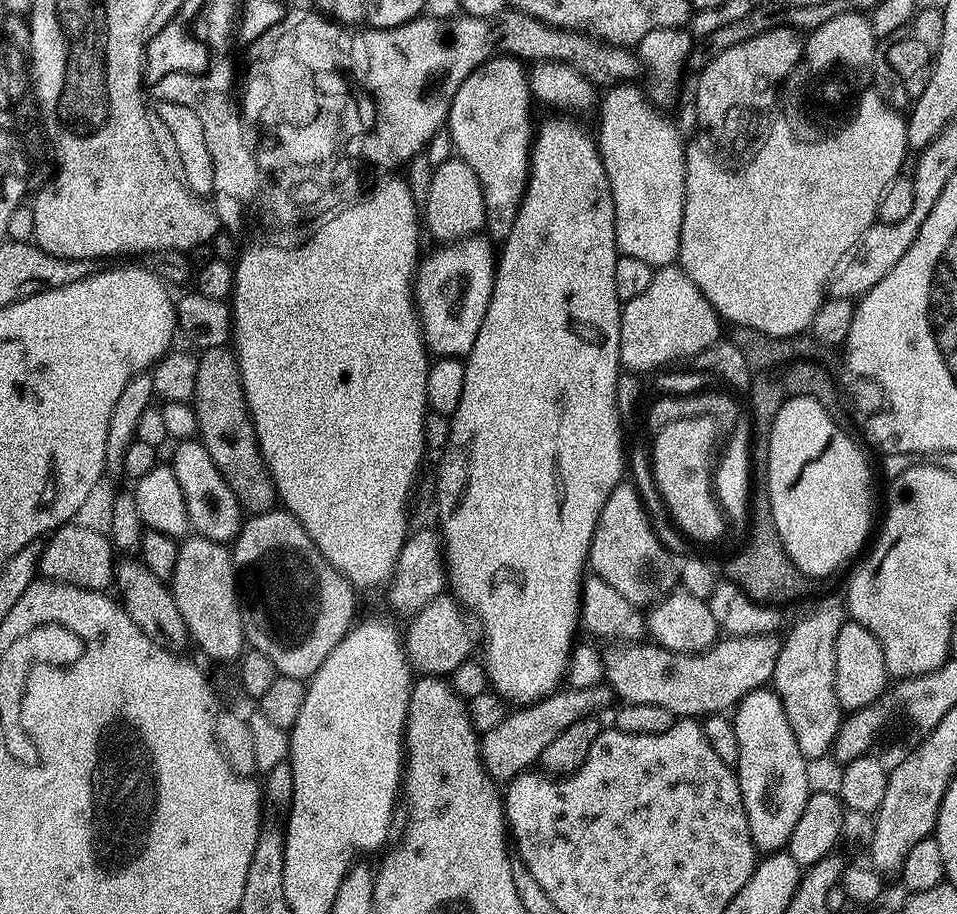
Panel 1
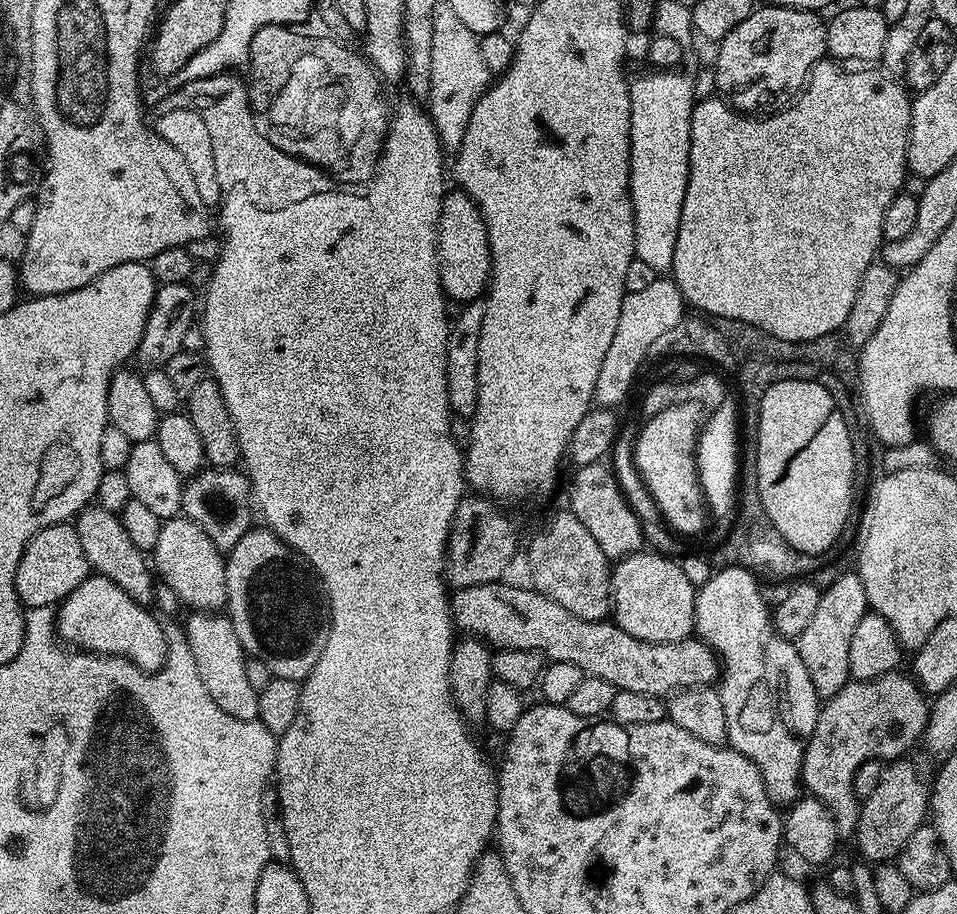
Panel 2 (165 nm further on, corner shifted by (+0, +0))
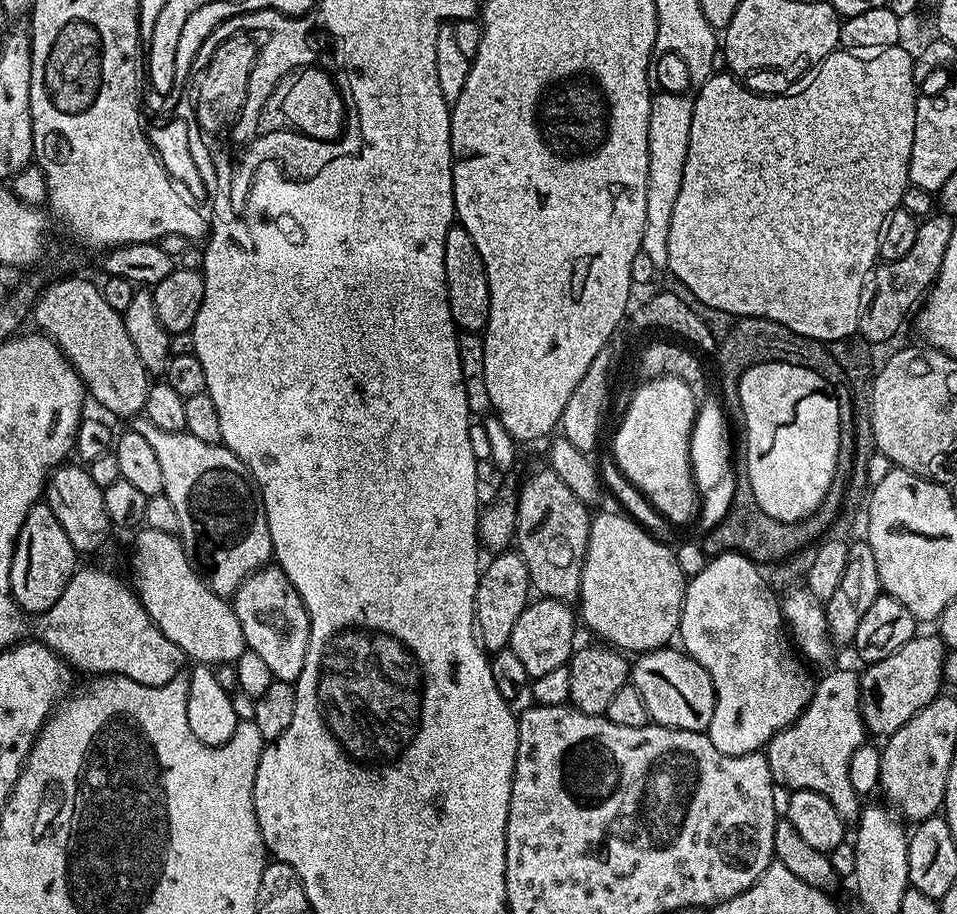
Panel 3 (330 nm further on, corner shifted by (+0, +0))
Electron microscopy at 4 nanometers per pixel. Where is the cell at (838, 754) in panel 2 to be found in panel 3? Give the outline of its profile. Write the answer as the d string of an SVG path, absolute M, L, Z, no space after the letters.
M832 672L815 681L812 697L802 710L802 714L789 728L777 732L776 736L766 746L766 755L773 781L781 789L799 790L809 788L822 794L838 810L838 814L846 822L855 822L860 818L862 797L850 786L850 758L858 746L866 743L864 718L860 713L860 677L852 672Z

